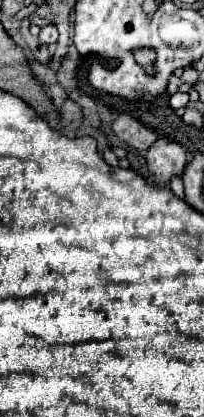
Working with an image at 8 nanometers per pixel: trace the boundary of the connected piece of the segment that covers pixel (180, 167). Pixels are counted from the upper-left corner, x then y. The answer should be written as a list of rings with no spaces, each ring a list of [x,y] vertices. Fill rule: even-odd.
[[[158,137],[158,141],[146,151],[146,163],[154,185],[168,185],[172,175],[180,175],[184,171],[186,161],[186,151],[168,137]]]

